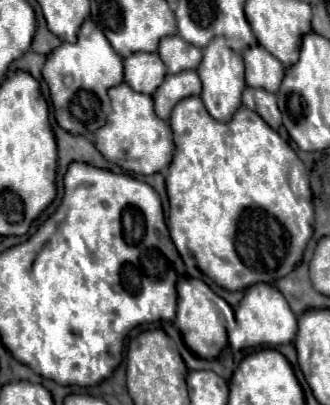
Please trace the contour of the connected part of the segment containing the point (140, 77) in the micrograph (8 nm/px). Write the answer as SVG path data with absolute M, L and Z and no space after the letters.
M156 52L132 54L124 60L124 82L140 94L154 94L166 76L166 66Z

